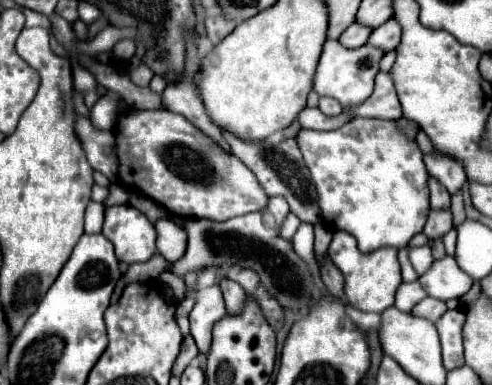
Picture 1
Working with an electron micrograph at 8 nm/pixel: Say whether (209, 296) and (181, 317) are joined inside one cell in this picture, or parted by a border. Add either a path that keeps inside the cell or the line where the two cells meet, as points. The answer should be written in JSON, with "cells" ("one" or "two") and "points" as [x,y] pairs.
{"cells":"two","points":[[189,334],[189,314],[192,312],[192,309],[194,308],[194,305],[197,301],[194,295]]}

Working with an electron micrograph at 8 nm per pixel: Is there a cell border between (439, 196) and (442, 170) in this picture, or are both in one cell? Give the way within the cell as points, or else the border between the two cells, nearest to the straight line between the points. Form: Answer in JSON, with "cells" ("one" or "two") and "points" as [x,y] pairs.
{"cells":"two","points":[[431,176],[438,179],[438,181],[440,181],[440,183],[444,185],[444,187],[448,190],[448,193],[451,196]]}

